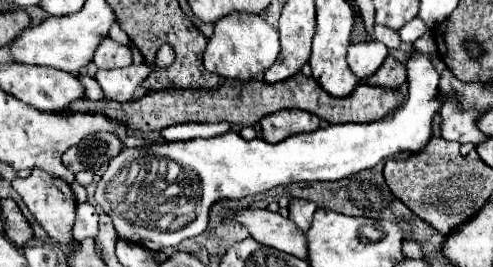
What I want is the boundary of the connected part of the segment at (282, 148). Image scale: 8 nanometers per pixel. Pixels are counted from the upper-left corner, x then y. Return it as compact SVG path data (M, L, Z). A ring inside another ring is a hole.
M418 55L408 59L408 101L394 115L386 119L378 119L374 123L342 123L318 127L310 133L292 135L276 145L266 143L264 139L242 139L236 131L224 133L212 139L192 139L184 143L164 143L150 145L142 149L122 149L114 161L110 161L108 171L102 175L96 189L96 203L110 215L114 229L118 231L118 239L134 241L150 251L162 251L166 247L178 245L182 239L190 239L200 235L208 225L210 205L218 199L242 199L248 195L256 195L260 191L272 189L276 185L290 185L296 181L338 181L352 173L372 169L382 159L388 159L396 153L422 153L430 143L432 135L432 119L440 113L444 99L440 97L438 79L432 61L426 55ZM164 159L180 165L180 173L174 179L166 177Z

